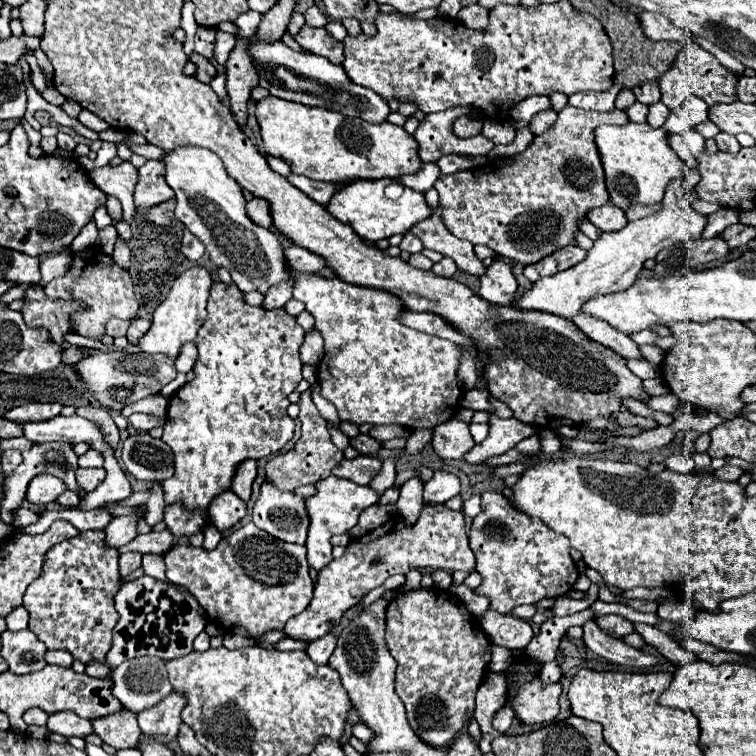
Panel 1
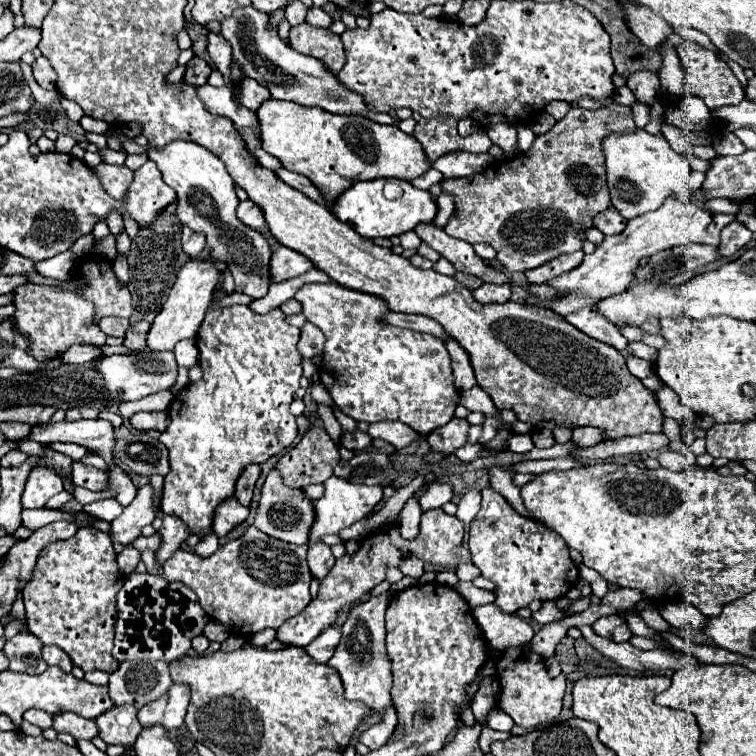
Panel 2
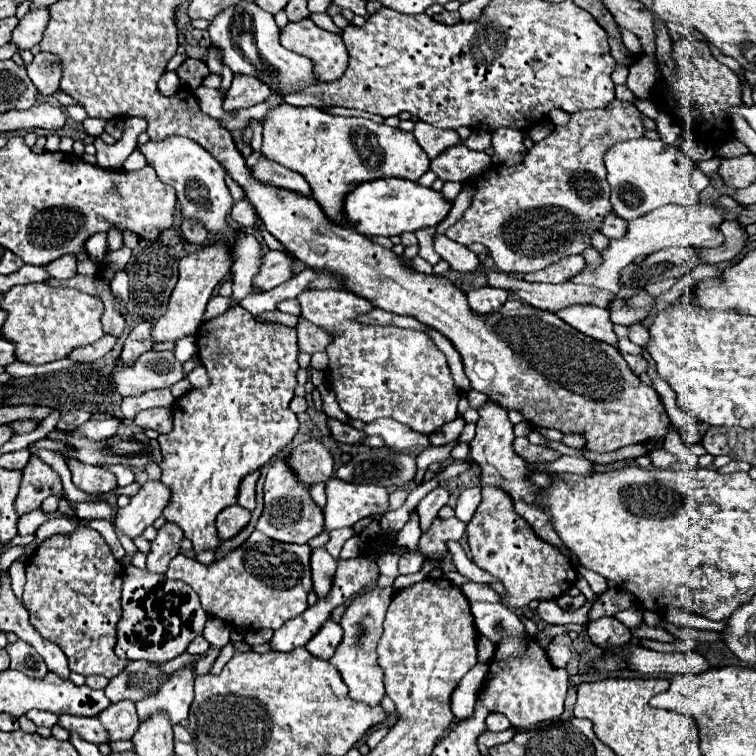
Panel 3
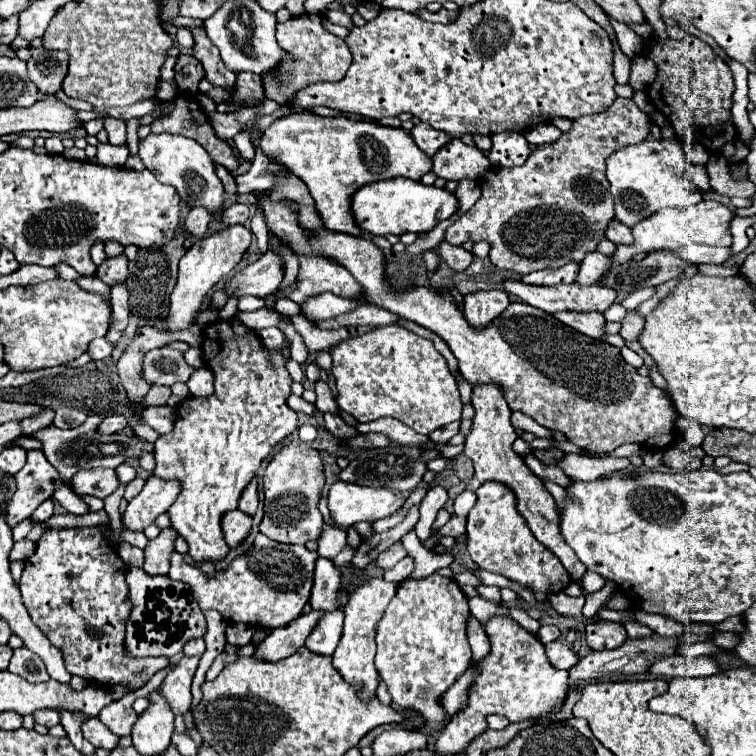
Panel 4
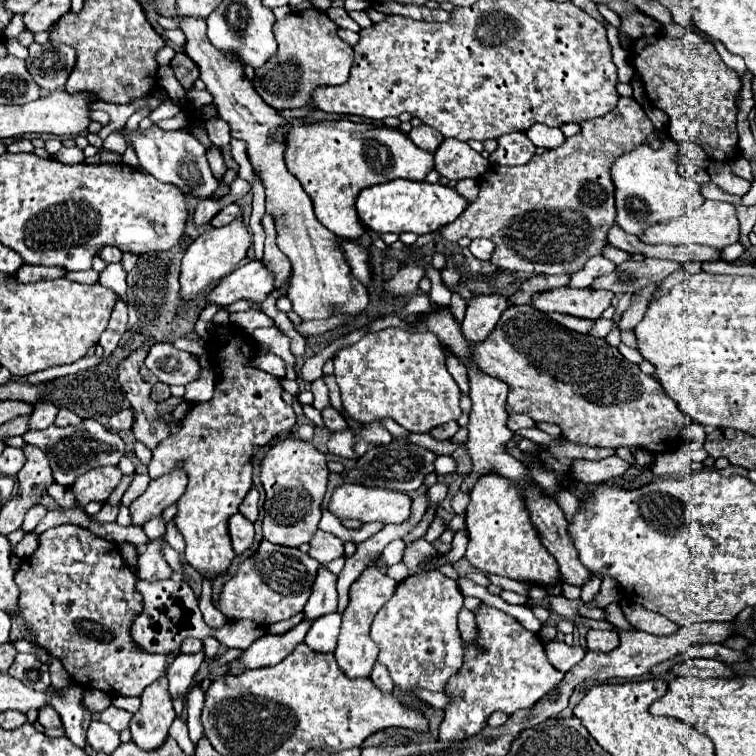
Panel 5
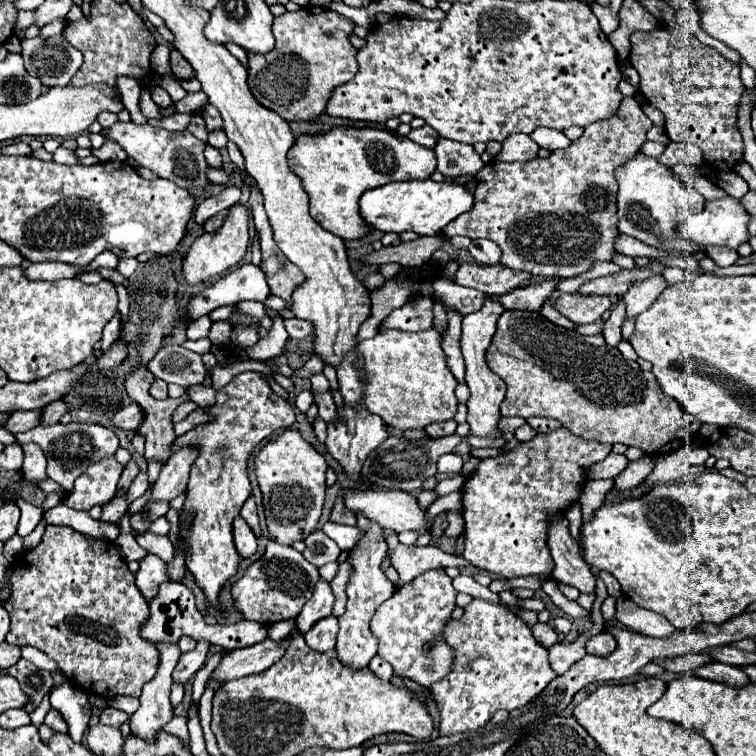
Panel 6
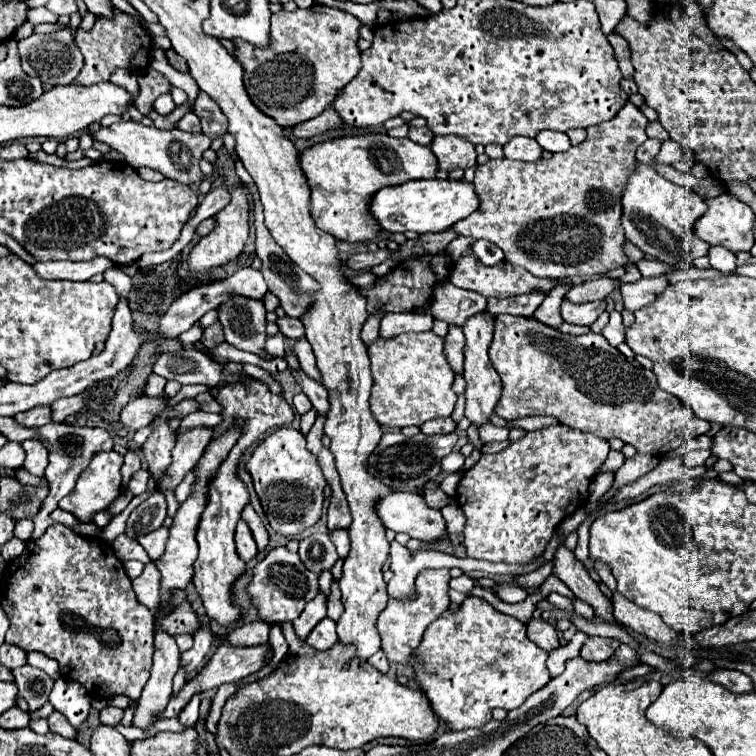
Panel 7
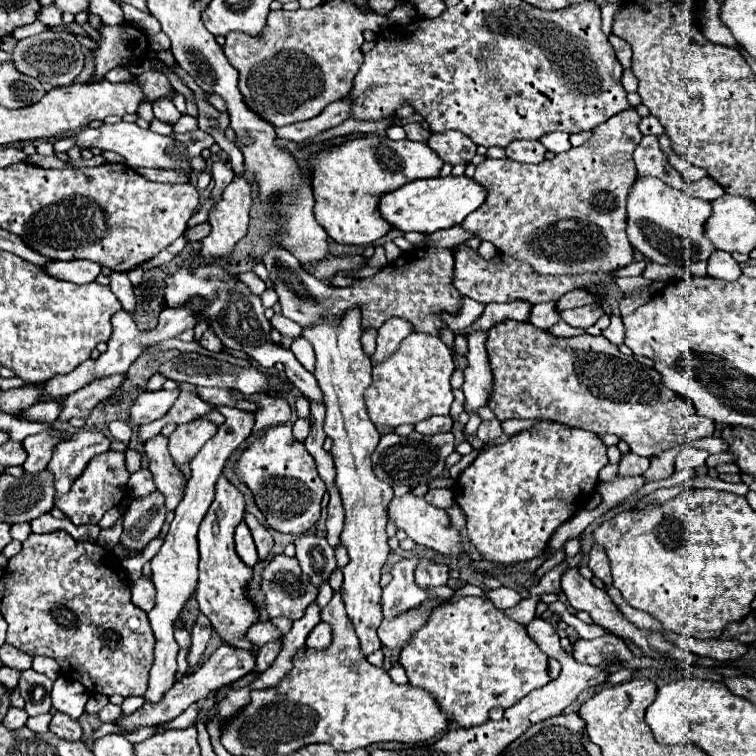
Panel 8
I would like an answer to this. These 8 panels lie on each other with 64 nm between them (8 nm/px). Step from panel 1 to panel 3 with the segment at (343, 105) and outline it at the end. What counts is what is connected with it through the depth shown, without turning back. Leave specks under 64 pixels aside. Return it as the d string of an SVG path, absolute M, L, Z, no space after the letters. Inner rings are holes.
M242 2L232 8L226 8L222 14L218 14L212 20L208 34L210 34L210 40L224 50L224 64L228 64L234 74L246 74L266 82L272 88L272 92L280 98L290 96L292 92L302 92L304 88L308 88L308 84L318 84L312 60L308 60L306 56L294 54L292 50L286 50L280 44L280 30L274 22L274 16L270 12L264 12L252 2ZM246 34L252 36L256 46L254 62L250 60L248 52L244 52Z

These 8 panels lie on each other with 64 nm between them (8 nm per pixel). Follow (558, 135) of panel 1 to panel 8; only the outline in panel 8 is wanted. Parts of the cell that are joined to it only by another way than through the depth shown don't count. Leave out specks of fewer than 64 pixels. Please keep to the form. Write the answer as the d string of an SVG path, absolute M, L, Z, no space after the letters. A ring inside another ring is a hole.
M628 108L628 110L622 110L618 112L616 116L612 116L610 120L598 124L594 130L592 130L592 138L584 144L584 146L578 146L578 148L570 148L568 152L562 152L562 154L556 154L552 160L542 160L540 164L522 164L522 162L514 162L510 158L502 158L502 160L492 160L492 158L486 158L482 164L476 166L476 174L474 174L474 180L486 188L488 192L488 200L476 210L472 212L472 216L468 216L468 220L464 220L464 224L460 224L466 232L478 236L480 240L488 240L492 242L502 254L508 254L512 258L518 258L518 260L524 260L528 262L534 272L540 272L540 274L550 274L550 276L560 276L560 274L584 274L584 272L614 272L626 264L632 262L632 246L628 242L628 236L626 236L626 196L630 194L630 188L636 180L636 164L632 160L632 152L636 148L636 144L640 144L642 140L642 132L638 130L638 124L640 124L642 116L634 110L634 108Z

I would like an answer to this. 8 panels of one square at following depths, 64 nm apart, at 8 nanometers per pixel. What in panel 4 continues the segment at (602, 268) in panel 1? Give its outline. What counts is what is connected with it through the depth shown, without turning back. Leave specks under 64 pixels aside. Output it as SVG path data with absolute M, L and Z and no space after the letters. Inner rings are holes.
M704 200L692 208L662 208L660 212L654 212L652 216L636 222L636 226L632 226L632 236L634 242L632 244L618 244L616 252L610 258L610 268L614 268L616 264L624 264L628 260L632 260L636 254L648 254L654 250L678 250L684 248L688 244L706 244L706 246L730 246L732 244L732 236L728 232L728 226L732 222L732 212L728 206L724 206L722 202L714 202L714 200Z

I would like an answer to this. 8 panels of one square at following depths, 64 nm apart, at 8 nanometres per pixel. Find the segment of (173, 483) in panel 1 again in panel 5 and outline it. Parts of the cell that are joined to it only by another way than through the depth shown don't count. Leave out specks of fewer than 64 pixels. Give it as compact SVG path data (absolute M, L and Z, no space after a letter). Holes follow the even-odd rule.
M228 326L224 334L212 332L212 336L206 338L206 348L212 368L218 374L216 392L212 400L192 404L180 422L180 430L152 450L148 474L150 478L158 478L176 468L186 472L188 486L176 502L178 512L174 522L186 540L186 562L200 574L214 578L226 572L234 558L228 518L238 512L240 502L252 486L252 458L278 434L292 430L296 414L292 406L282 400L282 378L252 366L256 348L244 332L234 326Z

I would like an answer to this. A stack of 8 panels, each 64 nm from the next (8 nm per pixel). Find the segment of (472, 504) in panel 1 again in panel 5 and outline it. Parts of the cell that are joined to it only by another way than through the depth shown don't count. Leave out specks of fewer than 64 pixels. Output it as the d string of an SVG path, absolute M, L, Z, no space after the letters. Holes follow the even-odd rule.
M458 492L458 494L452 498L452 510L454 510L456 514L466 514L468 504L470 504L470 494Z

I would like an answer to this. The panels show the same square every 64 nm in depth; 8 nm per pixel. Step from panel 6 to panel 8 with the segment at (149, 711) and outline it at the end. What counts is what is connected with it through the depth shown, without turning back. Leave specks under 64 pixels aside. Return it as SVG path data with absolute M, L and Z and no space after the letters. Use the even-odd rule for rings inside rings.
M228 406L212 407L226 416L226 422L218 428L216 436L210 438L204 444L204 448L198 452L198 456L192 460L192 464L190 464L192 478L188 480L186 494L176 508L176 516L170 524L170 532L168 532L160 552L156 554L156 558L152 558L152 576L154 576L154 584L156 584L156 606L148 612L148 618L150 618L150 624L154 630L156 650L154 650L154 664L150 670L148 690L144 692L144 700L152 702L152 704L156 700L162 700L164 692L168 692L168 688L172 688L174 674L178 670L176 656L178 656L180 648L174 640L174 622L180 616L186 600L196 590L196 580L198 580L198 540L196 540L196 534L198 534L198 526L214 500L214 486L216 486L218 476L222 474L222 468L224 468L228 456L250 436L252 424L254 424L252 414L248 414L244 410L234 410Z

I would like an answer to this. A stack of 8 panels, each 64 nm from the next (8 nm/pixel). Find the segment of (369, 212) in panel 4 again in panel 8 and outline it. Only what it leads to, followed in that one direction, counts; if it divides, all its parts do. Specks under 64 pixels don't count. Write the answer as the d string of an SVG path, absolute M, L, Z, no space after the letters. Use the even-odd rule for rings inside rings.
M438 176L426 180L414 180L398 190L386 192L380 198L380 216L400 232L424 232L432 234L442 228L460 224L470 212L474 212L486 200L486 190L468 176Z

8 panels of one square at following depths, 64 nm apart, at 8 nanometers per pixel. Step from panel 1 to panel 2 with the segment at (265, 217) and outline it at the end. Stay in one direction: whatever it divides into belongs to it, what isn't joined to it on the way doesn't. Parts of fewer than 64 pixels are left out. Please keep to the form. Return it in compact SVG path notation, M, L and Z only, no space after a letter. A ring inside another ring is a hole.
M250 200L240 202L240 206L238 206L238 218L244 224L256 228L256 230L266 230L266 226L268 226L266 220L264 220L264 212L260 212L260 206L252 204Z

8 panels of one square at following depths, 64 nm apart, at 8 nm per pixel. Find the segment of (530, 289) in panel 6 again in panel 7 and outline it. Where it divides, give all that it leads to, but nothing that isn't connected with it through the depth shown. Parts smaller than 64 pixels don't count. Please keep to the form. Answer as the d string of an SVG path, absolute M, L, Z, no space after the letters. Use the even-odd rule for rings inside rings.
M532 292L532 296L510 296L508 300L488 300L488 312L498 314L514 314L514 316L532 316L536 308L544 300L544 292Z

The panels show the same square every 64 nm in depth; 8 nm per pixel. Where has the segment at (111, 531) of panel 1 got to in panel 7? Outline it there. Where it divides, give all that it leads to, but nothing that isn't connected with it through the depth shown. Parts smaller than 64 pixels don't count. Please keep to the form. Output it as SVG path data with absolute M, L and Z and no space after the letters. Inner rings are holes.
M194 428L190 432L178 434L176 446L172 450L172 464L168 466L168 472L164 472L164 480L160 480L158 490L176 490L178 484L184 480L188 472L194 470L200 456L204 454L204 448L210 440L212 432L210 428Z

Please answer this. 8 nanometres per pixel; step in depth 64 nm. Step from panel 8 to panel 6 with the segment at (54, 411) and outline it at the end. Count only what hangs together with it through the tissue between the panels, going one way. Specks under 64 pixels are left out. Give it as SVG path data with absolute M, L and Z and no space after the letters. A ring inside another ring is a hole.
M28 410L28 412L16 412L10 416L10 420L4 424L4 428L10 434L20 434L20 432L28 432L30 428L38 426L40 420L40 412L38 410Z

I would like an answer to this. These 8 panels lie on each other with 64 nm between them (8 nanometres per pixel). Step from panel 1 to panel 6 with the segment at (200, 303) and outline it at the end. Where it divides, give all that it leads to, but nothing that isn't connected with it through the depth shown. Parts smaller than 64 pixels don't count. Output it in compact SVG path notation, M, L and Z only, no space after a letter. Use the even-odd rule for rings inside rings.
M236 204L236 206L230 208L228 218L224 220L222 228L218 228L216 232L206 232L206 234L198 236L192 242L192 246L190 246L190 250L184 258L184 266L182 266L182 276L184 276L186 284L198 286L198 284L204 284L210 278L222 276L224 272L234 268L244 258L248 242L250 242L250 236L248 236L248 210L240 204Z

